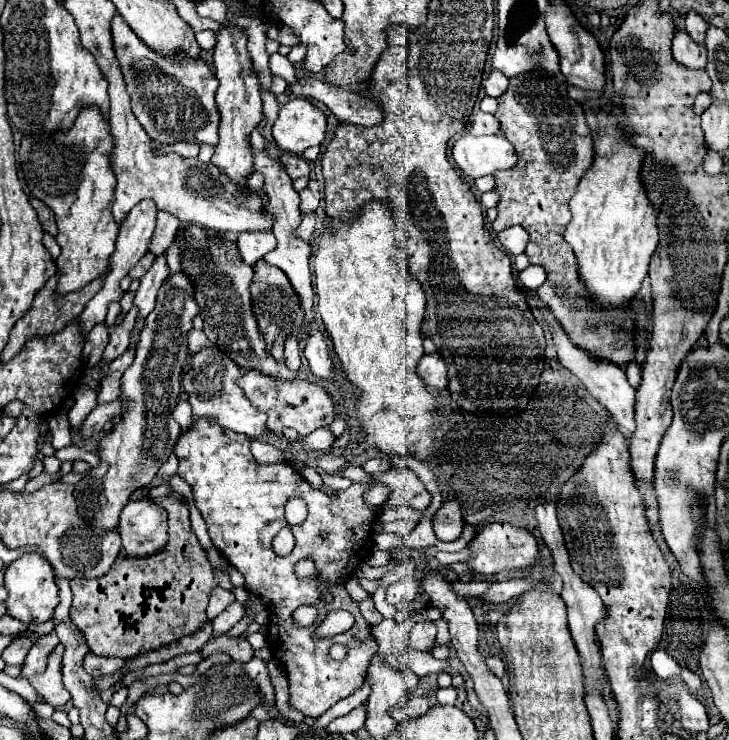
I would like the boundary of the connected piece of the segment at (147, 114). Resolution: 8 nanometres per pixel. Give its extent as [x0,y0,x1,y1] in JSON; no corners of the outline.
[111,15,219,147]

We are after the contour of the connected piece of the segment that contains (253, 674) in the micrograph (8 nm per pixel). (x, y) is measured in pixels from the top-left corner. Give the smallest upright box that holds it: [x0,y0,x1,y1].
[243,657,276,710]

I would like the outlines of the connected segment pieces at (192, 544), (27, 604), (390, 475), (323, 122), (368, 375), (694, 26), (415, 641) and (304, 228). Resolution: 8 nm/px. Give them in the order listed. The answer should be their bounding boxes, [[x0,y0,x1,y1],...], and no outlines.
[[71,495,219,659],[5,553,59,623],[373,467,431,511],[273,99,327,155],[313,201,435,459],[685,15,707,47],[411,621,437,651],[299,213,317,239]]

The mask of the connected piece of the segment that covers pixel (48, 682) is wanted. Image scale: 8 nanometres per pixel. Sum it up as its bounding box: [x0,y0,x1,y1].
[31,643,69,709]

